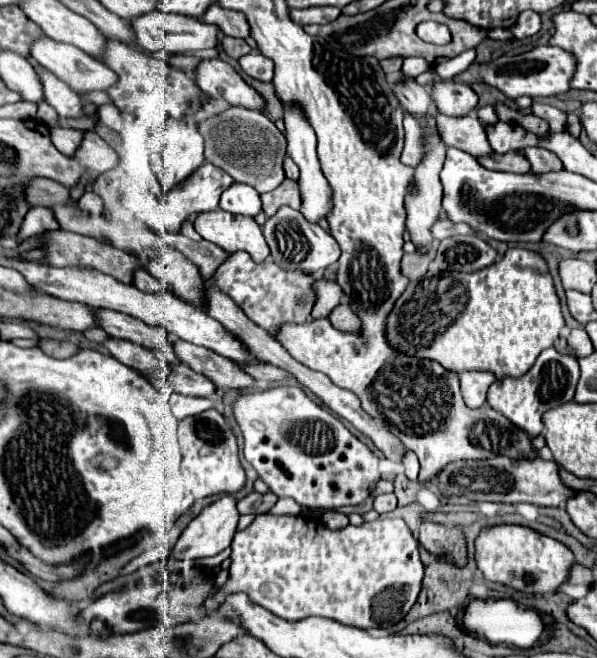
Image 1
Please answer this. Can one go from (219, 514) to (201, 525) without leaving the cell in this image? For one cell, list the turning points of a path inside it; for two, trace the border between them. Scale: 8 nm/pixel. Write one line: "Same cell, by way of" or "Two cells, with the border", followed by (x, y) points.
Same cell, by way of (211, 524)

